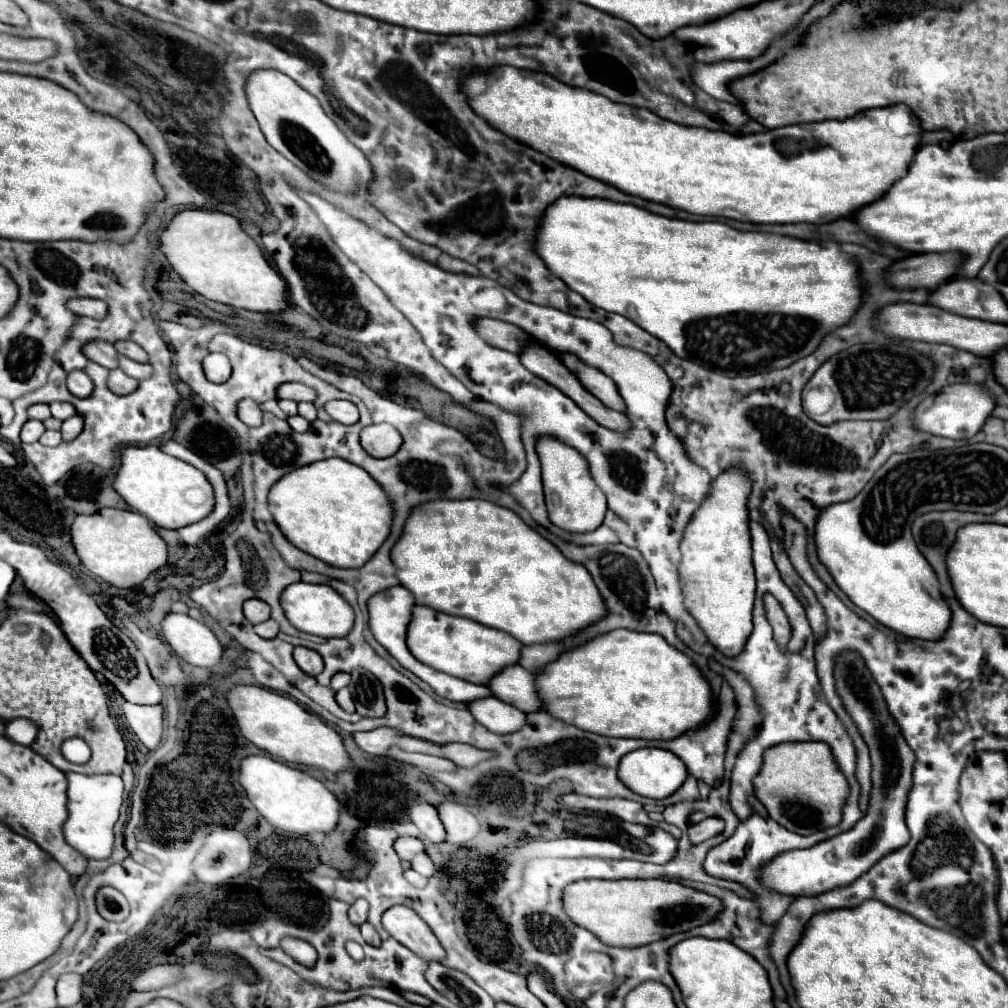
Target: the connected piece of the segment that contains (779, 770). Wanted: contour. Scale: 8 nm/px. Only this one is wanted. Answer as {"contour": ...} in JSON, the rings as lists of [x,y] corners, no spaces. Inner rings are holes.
{"contour":[[[781,743],[767,749],[763,759],[763,767],[755,777],[755,795],[773,821],[799,835],[811,835],[841,823],[843,807],[849,797],[849,781],[835,763],[827,743]]]}

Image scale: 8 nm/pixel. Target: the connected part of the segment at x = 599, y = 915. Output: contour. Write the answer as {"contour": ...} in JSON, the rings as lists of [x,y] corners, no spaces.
{"contour":[[[663,879],[577,881],[565,889],[563,905],[565,913],[573,921],[577,921],[577,925],[589,929],[607,945],[617,947],[639,947],[659,939],[667,939],[669,935],[711,923],[723,911],[723,903],[719,897],[697,891],[677,881]]]}

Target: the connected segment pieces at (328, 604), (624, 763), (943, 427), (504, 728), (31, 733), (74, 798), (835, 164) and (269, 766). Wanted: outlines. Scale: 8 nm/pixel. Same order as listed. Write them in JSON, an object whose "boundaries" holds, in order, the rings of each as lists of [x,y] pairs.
{"boundaries":[[[[293,583],[289,589],[285,589],[283,599],[283,609],[287,619],[291,621],[293,627],[297,627],[303,633],[319,635],[319,637],[345,637],[355,623],[355,613],[353,607],[329,585],[313,585],[313,583]]],[[[637,749],[627,753],[619,763],[621,781],[629,785],[629,789],[633,789],[637,795],[651,797],[651,799],[665,799],[673,795],[683,785],[687,775],[689,773],[685,769],[685,763],[667,749]]],[[[955,383],[937,393],[937,397],[927,397],[915,411],[915,427],[939,437],[951,439],[971,439],[981,431],[985,421],[995,409],[995,397],[983,385],[977,383]]],[[[497,697],[471,701],[469,711],[493,733],[515,733],[527,723],[527,715],[523,711],[501,699],[497,701]]],[[[15,719],[7,723],[5,737],[9,737],[11,741],[17,741],[19,745],[31,745],[37,737],[37,723],[29,719]]],[[[67,773],[69,777],[69,821],[65,823],[65,839],[89,859],[107,859],[113,851],[113,827],[119,817],[123,781],[119,775],[81,775]]],[[[497,67],[489,73],[471,73],[463,79],[469,105],[489,117],[497,129],[505,129],[517,141],[529,141],[533,149],[573,165],[577,171],[609,181],[617,189],[655,203],[683,209],[695,215],[729,217],[749,223],[831,223],[853,215],[855,209],[879,201],[893,183],[905,175],[921,143],[921,121],[907,105],[889,105],[857,113],[843,121],[817,121],[789,125],[755,135],[709,133],[673,125],[649,113],[649,109],[629,109],[597,93],[569,87],[541,71]]],[[[253,755],[243,759],[239,781],[247,791],[251,803],[257,811],[277,829],[287,833],[331,833],[339,823],[339,799],[315,777],[309,773],[289,767],[281,761],[275,761],[265,755]]]]}

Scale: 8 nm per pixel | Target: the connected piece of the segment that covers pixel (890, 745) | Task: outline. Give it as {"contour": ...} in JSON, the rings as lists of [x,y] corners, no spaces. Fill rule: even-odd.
{"contour":[[[847,651],[837,659],[835,681],[837,681],[837,693],[841,695],[847,711],[851,713],[863,739],[869,745],[871,763],[873,763],[871,803],[867,815],[853,829],[837,837],[831,837],[827,841],[821,841],[809,849],[787,851],[775,857],[769,865],[765,865],[763,885],[787,895],[797,895],[797,897],[817,895],[817,893],[825,893],[827,889],[845,887],[853,883],[861,871],[869,871],[879,861],[879,857],[909,843],[909,831],[905,825],[905,805],[911,785],[915,753],[909,749],[909,745],[905,745],[905,739],[901,737],[897,723],[887,711],[885,699],[877,683],[873,681],[871,673],[867,671],[865,663],[857,653]]]}

